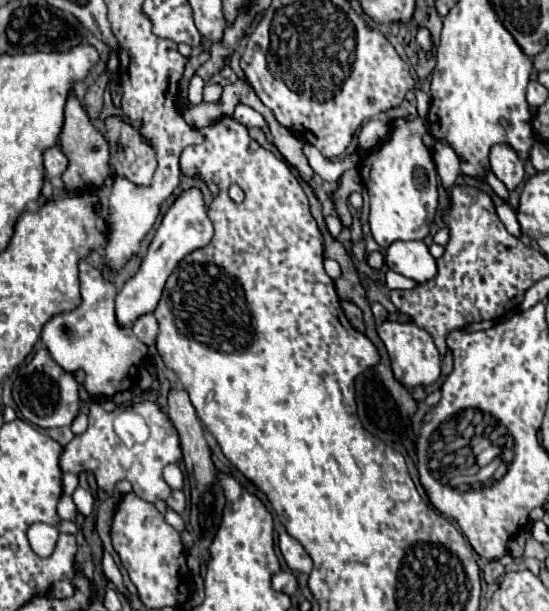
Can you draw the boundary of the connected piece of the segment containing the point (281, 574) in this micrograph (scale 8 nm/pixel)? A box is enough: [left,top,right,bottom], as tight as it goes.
[272,571,298,595]

